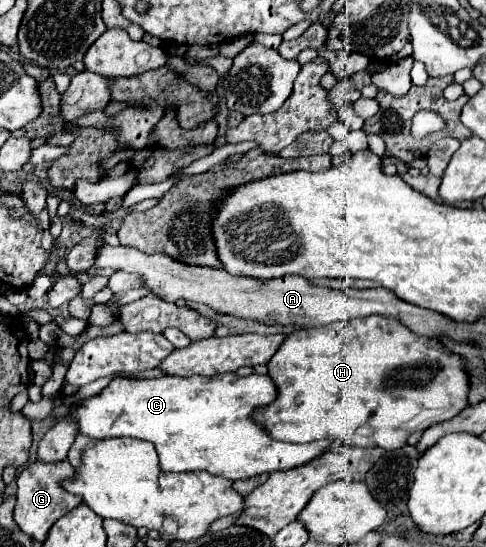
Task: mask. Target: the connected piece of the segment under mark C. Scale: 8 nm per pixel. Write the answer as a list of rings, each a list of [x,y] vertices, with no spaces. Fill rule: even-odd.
[[[222,373],[214,377],[158,377],[158,379],[114,379],[100,395],[84,399],[82,405],[72,409],[72,417],[80,425],[80,433],[90,439],[108,439],[108,437],[134,437],[154,443],[160,467],[164,471],[200,471],[206,469],[212,475],[224,475],[230,481],[250,479],[262,473],[288,471],[294,467],[302,467],[322,451],[328,451],[332,441],[314,441],[306,445],[292,445],[274,441],[268,431],[252,419],[256,407],[266,407],[276,399],[276,385],[268,375],[252,373],[248,377],[240,377],[236,373]]]

